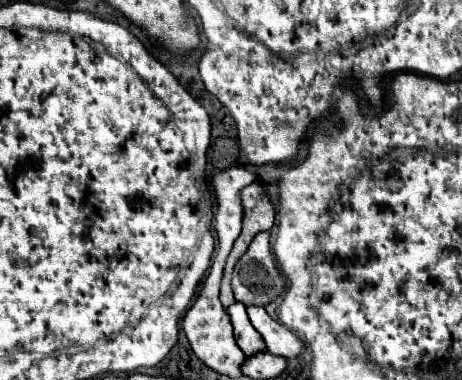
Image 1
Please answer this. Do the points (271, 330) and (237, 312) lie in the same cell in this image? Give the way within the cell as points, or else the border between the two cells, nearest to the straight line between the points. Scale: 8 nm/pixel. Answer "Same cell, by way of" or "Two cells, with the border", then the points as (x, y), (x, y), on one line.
Two cells, with the border (247, 307), (250, 322), (262, 335), (267, 351)

